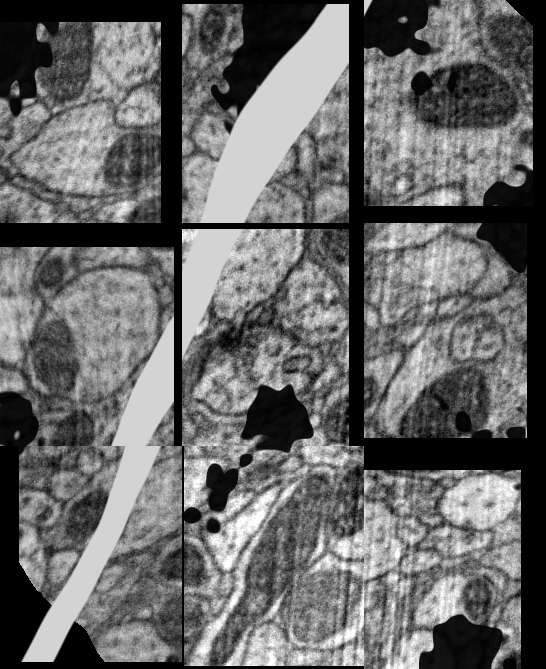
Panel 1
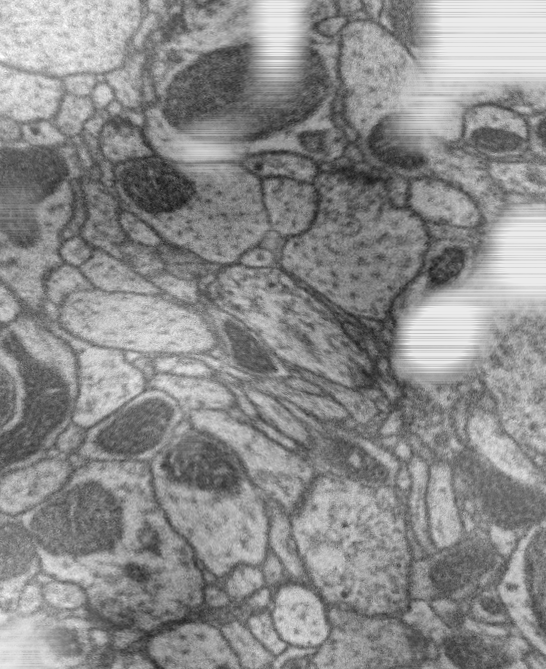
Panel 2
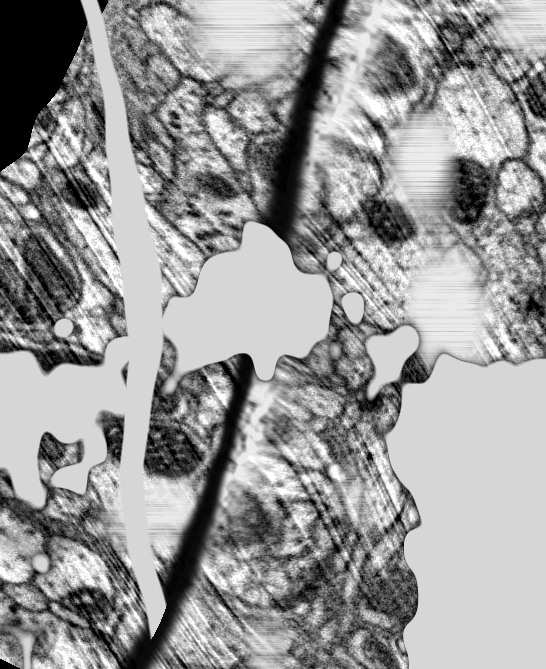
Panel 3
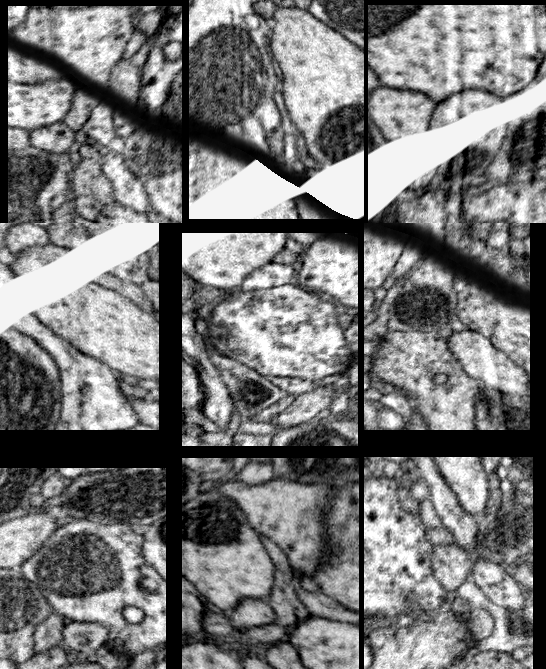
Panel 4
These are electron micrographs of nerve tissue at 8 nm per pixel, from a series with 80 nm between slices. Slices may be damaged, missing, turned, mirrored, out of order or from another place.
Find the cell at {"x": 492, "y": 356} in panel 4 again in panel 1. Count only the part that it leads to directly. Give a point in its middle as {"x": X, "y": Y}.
{"x": 415, "y": 227}

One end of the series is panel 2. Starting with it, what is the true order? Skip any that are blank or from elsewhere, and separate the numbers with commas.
2, 4, 3, 1

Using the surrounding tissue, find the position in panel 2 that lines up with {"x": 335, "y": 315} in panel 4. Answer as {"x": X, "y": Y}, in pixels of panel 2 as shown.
{"x": 324, "y": 313}

